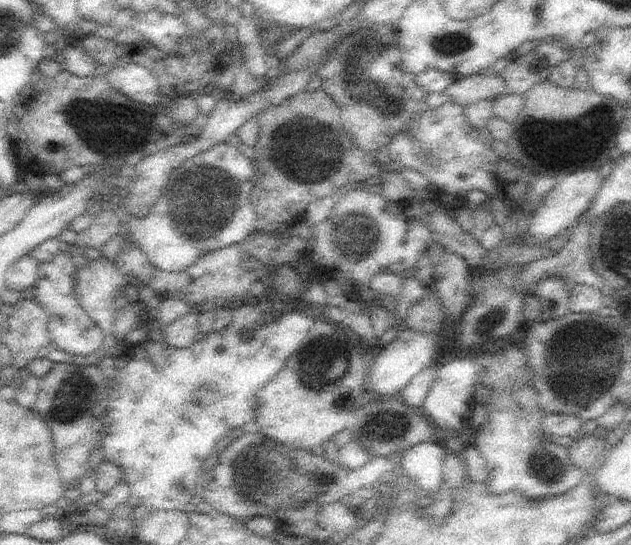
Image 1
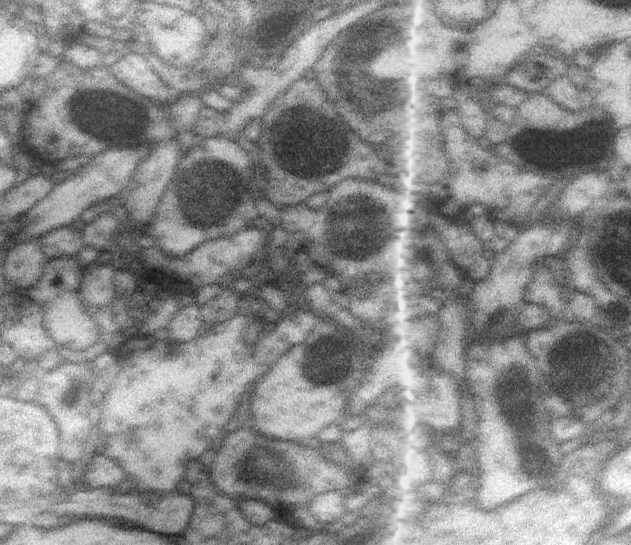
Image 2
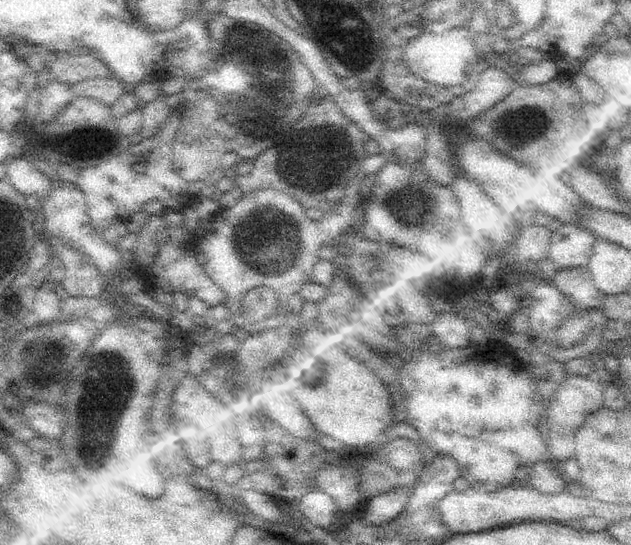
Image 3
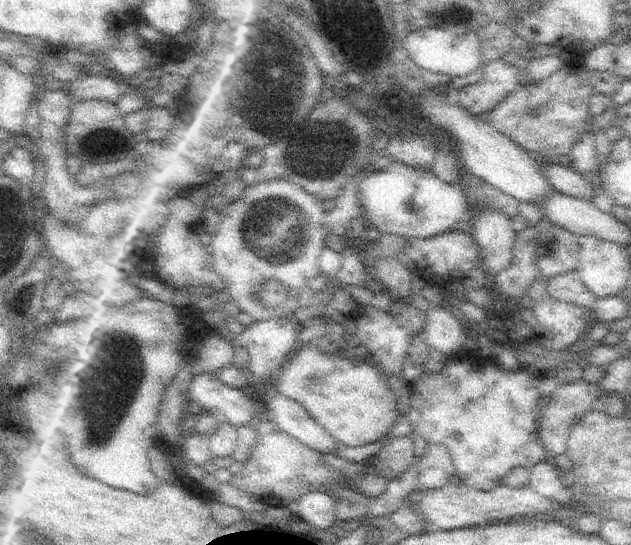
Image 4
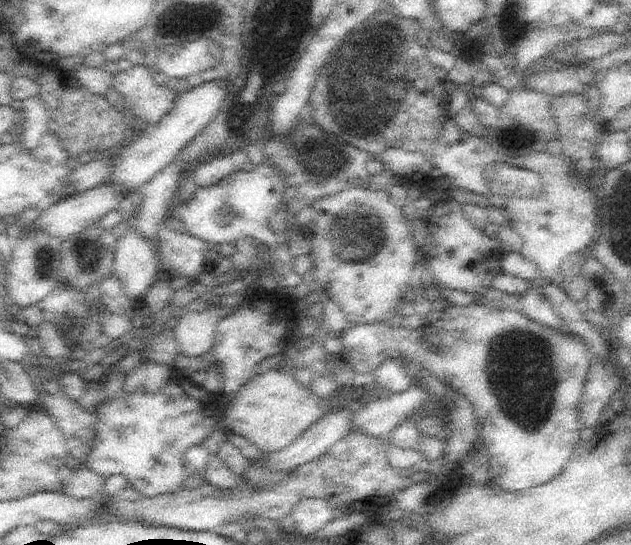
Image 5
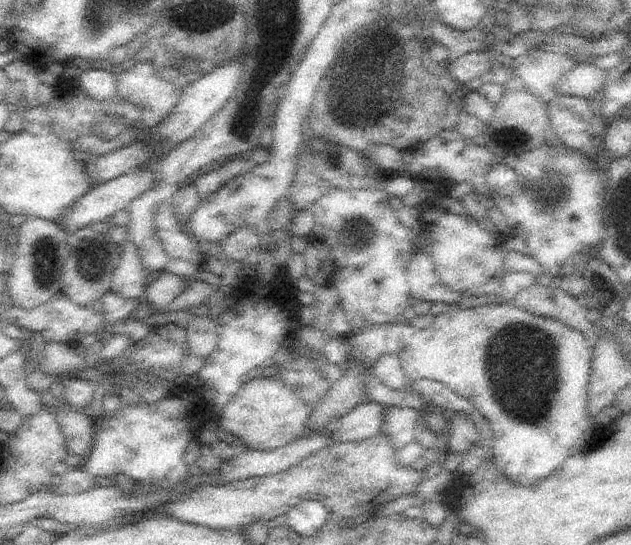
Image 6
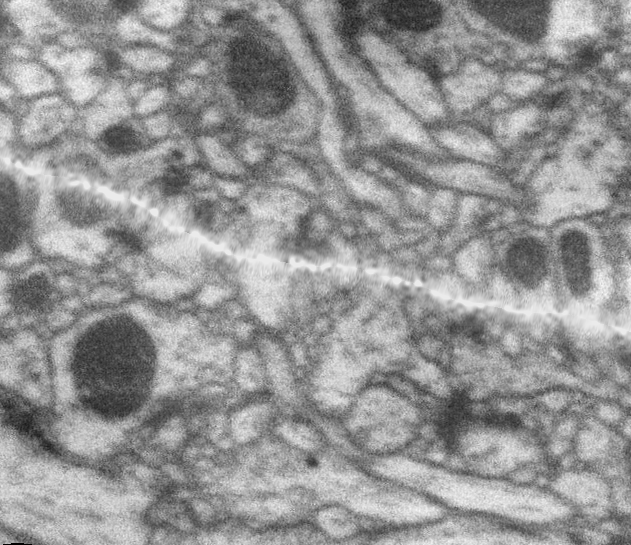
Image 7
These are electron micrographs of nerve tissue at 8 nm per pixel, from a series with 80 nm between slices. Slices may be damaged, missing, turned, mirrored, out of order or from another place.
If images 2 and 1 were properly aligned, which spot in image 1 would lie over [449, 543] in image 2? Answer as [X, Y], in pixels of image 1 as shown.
[450, 535]

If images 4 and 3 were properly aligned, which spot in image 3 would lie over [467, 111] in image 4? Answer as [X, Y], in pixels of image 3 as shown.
[458, 121]

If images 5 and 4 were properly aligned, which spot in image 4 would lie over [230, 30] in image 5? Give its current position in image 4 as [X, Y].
[402, 25]

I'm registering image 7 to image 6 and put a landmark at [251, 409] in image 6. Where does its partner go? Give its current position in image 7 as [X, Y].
[386, 411]

